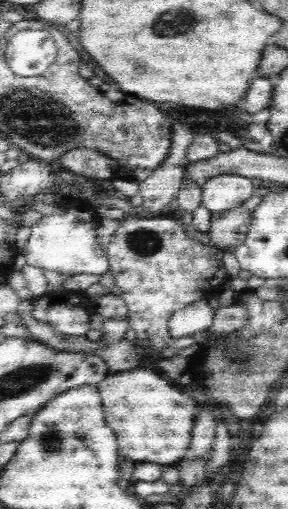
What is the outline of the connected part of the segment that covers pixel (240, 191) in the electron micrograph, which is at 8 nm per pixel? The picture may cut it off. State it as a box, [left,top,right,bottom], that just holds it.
[202,175,254,215]

